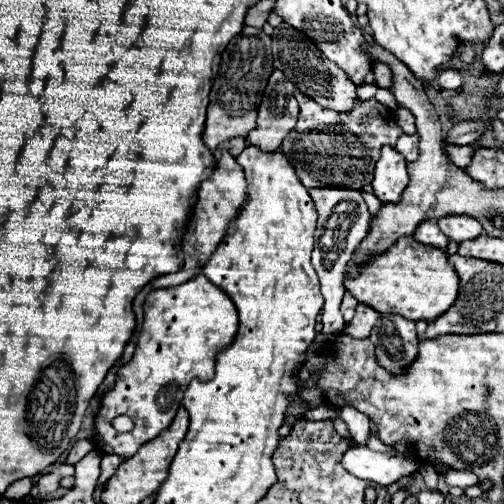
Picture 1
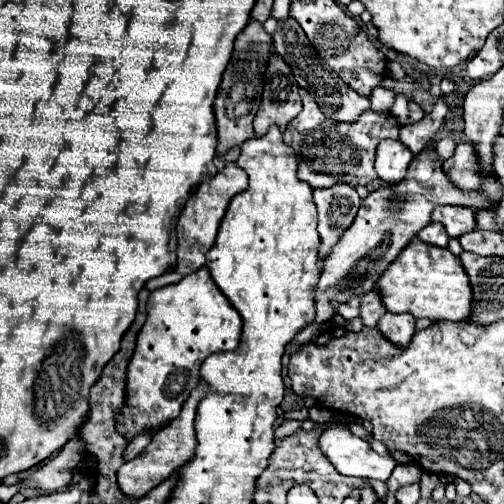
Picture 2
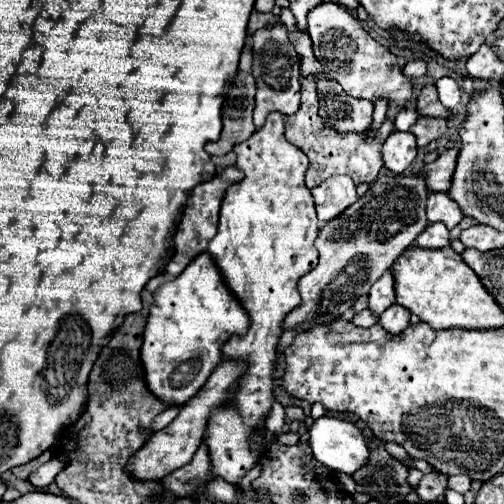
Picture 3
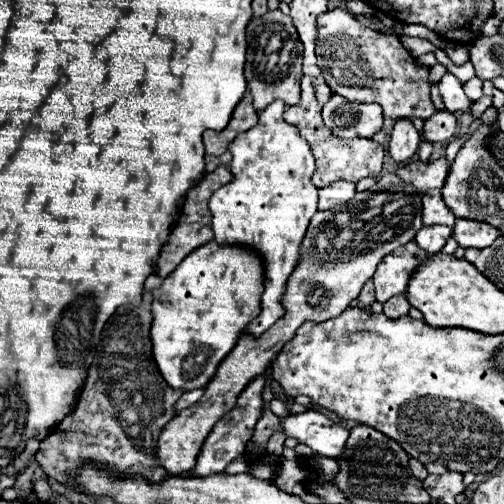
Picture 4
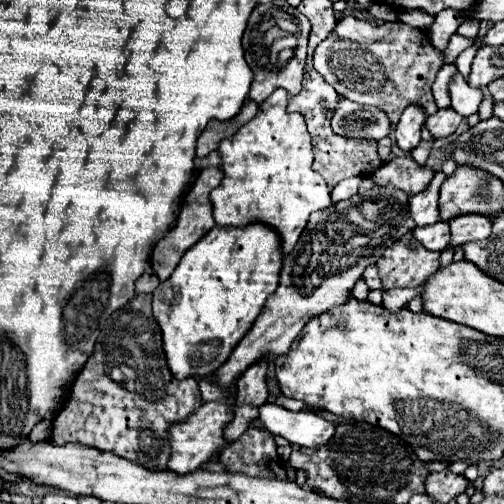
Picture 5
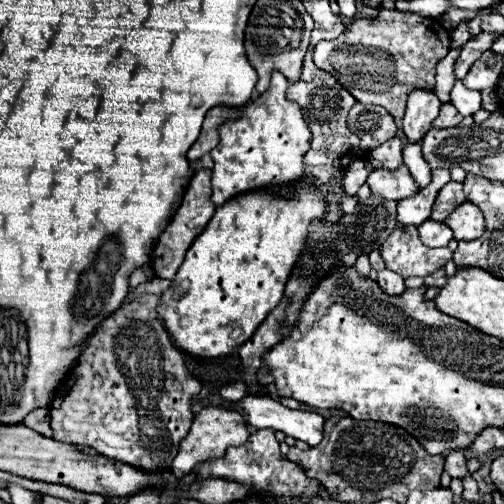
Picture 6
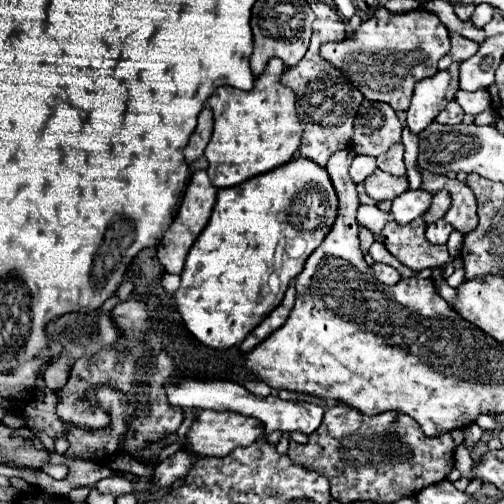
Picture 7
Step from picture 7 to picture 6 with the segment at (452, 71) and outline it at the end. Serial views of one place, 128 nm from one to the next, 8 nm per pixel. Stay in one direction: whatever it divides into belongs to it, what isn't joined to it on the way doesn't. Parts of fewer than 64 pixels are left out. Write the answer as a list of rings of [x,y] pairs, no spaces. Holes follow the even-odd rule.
[[[482,32],[480,36],[476,36],[476,38],[472,38],[472,40],[468,40],[464,44],[464,48],[460,52],[460,58],[454,64],[454,76],[456,76],[456,80],[464,80],[468,68],[474,64],[474,60],[480,58],[482,52],[486,52],[490,48],[492,42],[494,42],[494,36]],[[420,88],[408,96],[406,114],[402,120],[408,142],[418,142],[424,138],[424,134],[432,128],[432,120],[438,116],[440,106],[442,102],[434,90]]]

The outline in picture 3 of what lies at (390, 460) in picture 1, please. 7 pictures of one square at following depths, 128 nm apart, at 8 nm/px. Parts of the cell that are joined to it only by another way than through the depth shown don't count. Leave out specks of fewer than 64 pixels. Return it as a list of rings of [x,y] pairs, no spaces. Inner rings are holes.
[[[322,416],[308,428],[308,436],[314,458],[332,470],[350,474],[368,460],[366,440],[352,422]]]

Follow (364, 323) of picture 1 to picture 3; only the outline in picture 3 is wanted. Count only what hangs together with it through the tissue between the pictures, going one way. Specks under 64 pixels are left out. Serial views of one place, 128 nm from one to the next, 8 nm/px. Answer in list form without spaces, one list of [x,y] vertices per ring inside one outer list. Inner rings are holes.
[[[388,268],[380,280],[376,280],[376,284],[370,288],[370,310],[372,314],[380,316],[396,298],[394,294],[394,276],[392,276],[392,268]]]

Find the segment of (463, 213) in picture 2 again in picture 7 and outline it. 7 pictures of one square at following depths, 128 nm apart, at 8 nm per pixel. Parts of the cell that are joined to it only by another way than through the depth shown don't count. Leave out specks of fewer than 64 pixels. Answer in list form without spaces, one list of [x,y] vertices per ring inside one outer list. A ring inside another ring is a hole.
[[[408,190],[392,200],[392,216],[398,224],[408,224],[420,218],[432,202],[432,196],[424,190]]]

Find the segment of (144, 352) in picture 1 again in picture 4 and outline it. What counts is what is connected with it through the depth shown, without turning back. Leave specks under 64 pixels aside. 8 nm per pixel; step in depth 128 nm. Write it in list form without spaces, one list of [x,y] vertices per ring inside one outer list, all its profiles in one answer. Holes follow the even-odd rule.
[[[208,242],[190,252],[162,286],[152,290],[152,348],[156,364],[172,388],[202,388],[236,346],[244,328],[260,314],[264,258],[252,248]]]

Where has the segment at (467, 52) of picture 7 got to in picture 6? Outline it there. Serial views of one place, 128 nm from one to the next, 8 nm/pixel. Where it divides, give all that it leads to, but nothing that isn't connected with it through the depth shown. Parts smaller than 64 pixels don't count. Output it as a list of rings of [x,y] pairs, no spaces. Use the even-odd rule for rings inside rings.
[[[452,48],[448,52],[448,56],[436,64],[436,92],[440,94],[442,102],[450,100],[450,90],[452,90],[452,84],[456,82],[452,76],[452,66],[454,66],[456,58],[460,56],[460,52],[462,52],[462,48]]]

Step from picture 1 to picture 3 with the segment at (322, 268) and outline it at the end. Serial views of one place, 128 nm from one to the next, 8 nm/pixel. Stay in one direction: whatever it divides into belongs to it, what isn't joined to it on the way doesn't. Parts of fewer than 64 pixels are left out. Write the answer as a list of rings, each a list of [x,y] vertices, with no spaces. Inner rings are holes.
[[[332,176],[330,180],[324,180],[312,190],[312,196],[316,200],[320,222],[338,216],[344,212],[344,208],[348,208],[348,204],[354,204],[358,200],[356,184],[348,176]]]

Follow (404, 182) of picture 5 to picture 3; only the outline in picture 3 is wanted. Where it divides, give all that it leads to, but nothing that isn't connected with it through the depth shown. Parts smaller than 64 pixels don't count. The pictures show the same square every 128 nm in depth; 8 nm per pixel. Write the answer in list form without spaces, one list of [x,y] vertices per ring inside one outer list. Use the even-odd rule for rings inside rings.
[[[456,148],[444,150],[434,162],[424,164],[424,168],[420,170],[420,174],[426,180],[426,188],[430,188],[430,192],[448,192],[452,172],[456,166],[456,152],[458,152]]]

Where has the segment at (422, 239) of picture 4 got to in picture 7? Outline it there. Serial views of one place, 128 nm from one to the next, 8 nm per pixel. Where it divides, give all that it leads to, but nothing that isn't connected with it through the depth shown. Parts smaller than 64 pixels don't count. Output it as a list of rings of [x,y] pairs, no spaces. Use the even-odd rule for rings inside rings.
[[[438,220],[438,222],[434,222],[434,224],[428,224],[428,228],[426,228],[426,238],[428,238],[432,244],[446,244],[452,230],[454,230],[454,228],[452,228],[446,220]]]

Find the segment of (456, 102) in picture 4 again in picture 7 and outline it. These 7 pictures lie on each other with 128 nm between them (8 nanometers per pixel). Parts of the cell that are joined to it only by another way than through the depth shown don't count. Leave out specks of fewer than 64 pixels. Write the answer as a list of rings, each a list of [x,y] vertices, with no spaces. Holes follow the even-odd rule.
[[[458,90],[456,100],[462,106],[462,110],[466,114],[472,114],[472,116],[476,116],[476,114],[484,112],[486,108],[490,108],[488,90],[480,90],[480,92],[462,92],[462,90]]]

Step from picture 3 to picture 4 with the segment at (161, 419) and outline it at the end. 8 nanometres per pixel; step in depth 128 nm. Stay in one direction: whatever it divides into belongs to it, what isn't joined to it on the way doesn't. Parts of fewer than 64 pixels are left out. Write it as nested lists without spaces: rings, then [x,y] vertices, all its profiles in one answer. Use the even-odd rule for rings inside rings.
[[[204,388],[184,392],[184,394],[182,394],[182,398],[176,402],[176,412],[184,410],[184,408],[188,408],[188,406],[192,406],[192,404],[196,404],[196,402],[198,402],[202,396],[204,396]]]

